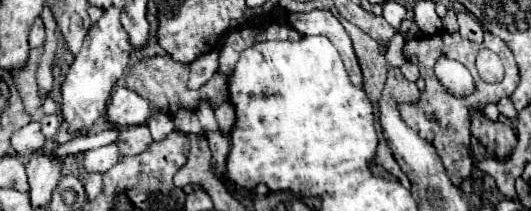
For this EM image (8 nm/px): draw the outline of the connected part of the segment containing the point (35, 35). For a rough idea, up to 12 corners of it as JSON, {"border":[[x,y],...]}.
{"border":[[38,17],[30,29],[30,47],[44,43],[44,23]]}

